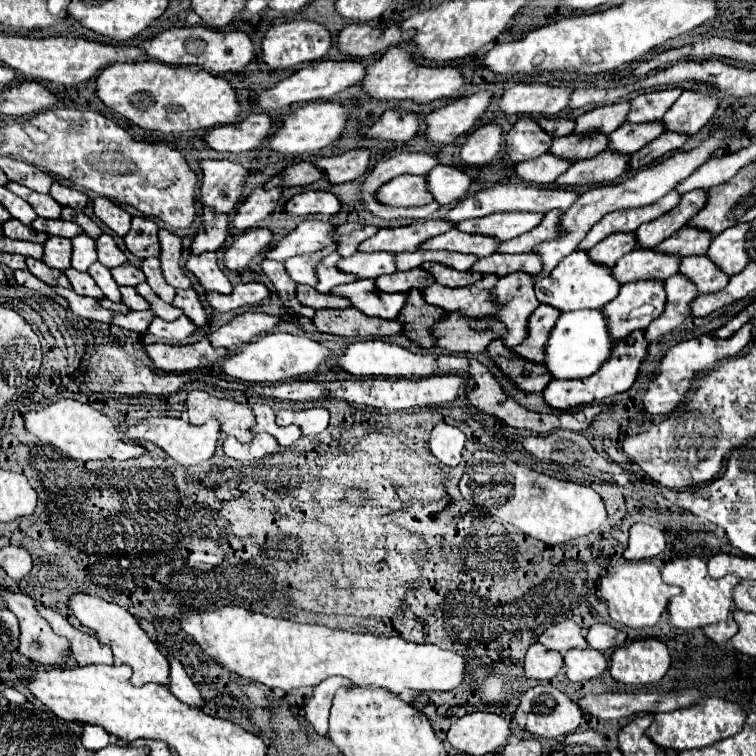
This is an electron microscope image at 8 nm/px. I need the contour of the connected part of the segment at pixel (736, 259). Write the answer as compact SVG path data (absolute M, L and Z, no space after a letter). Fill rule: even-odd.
M737 224L721 232L713 238L707 256L717 264L721 272L725 272L729 278L745 268L749 264L749 256L745 252L745 236L749 232L749 224Z

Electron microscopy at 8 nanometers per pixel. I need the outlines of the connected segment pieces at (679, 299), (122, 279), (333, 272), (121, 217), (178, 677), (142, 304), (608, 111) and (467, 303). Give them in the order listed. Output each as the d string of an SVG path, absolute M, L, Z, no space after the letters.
M675 274L669 280L663 282L665 292L667 292L667 302L665 302L665 312L649 324L645 330L645 340L653 342L659 336L665 336L667 332L675 330L685 318L691 316L689 304L697 296L697 288L693 282L689 282L685 276Z
M123 264L123 266L117 266L111 270L113 274L113 280L119 284L119 286L137 286L139 282L145 280L145 274L133 266L133 264Z
M333 252L333 254L325 256L321 262L317 262L317 268L315 268L315 272L317 272L317 280L319 280L317 286L315 286L317 292L327 294L333 286L339 286L339 284L347 284L347 282L357 280L355 276L345 274L345 272L341 272L341 270L335 268L335 264L337 264L339 258L341 258L341 256L339 256L337 252Z
M97 196L93 200L93 214L103 222L107 224L115 234L119 236L125 236L129 232L129 224L131 224L131 216L117 204L113 204L111 200L103 198L103 196Z
M169 658L171 662L171 684L169 690L187 706L191 708L203 708L203 696L199 692L199 688L193 684L193 680L187 676L185 668L175 660Z
M121 288L121 302L129 310L149 310L149 304L145 298L141 298L135 288Z
M617 102L609 106L599 106L595 110L589 110L581 114L575 120L575 130L573 134L591 134L591 132L601 132L601 134L611 134L617 130L623 122L625 116L629 114L629 102Z
M483 276L477 284L463 288L445 288L441 284L431 284L423 290L423 298L427 304L443 308L447 314L459 312L467 318L487 316L497 312L497 304L491 300L491 290L497 282L497 276Z

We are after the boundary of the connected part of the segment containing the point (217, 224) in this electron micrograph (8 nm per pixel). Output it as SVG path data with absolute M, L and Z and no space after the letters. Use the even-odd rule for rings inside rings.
M203 206L203 228L197 230L191 242L191 252L193 254L217 252L227 240L227 226L229 226L227 214L215 214L207 206Z

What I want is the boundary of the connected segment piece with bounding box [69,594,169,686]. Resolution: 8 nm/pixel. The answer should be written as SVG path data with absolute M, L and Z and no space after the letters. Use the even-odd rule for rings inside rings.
M73 594L69 600L69 610L79 618L79 622L83 626L87 626L89 630L95 632L95 636L99 638L101 644L111 646L111 652L119 662L133 668L133 676L131 676L133 686L143 686L149 682L169 684L167 658L161 654L161 650L155 646L155 642L147 636L147 632L139 626L139 620L135 616L131 616L125 608L105 602L91 594Z

